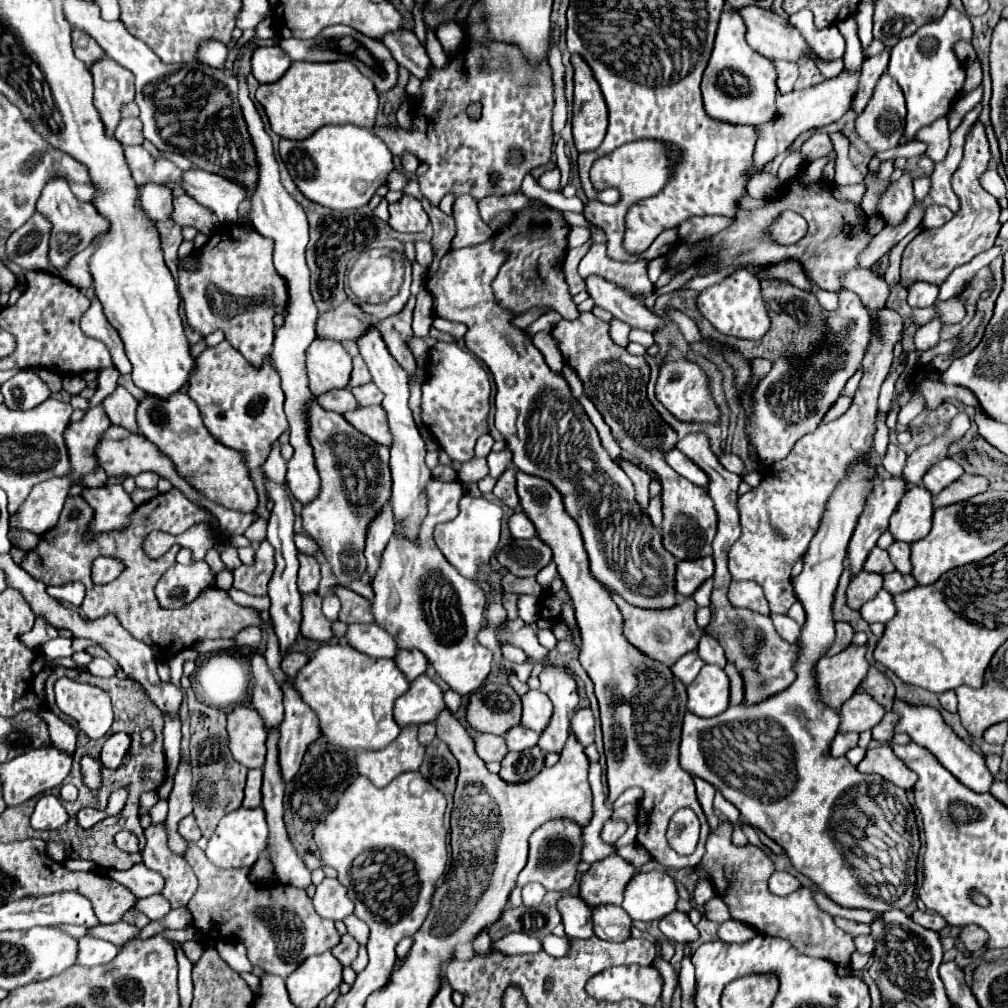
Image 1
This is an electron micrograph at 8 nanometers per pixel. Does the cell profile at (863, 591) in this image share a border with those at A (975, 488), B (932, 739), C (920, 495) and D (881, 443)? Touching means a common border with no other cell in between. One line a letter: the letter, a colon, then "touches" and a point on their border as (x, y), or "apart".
A: apart
B: apart
C: apart
D: apart

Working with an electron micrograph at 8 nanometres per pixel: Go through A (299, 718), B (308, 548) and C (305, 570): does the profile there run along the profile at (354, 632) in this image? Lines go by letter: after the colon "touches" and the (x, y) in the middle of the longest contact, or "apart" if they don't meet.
A: apart
B: apart
C: apart

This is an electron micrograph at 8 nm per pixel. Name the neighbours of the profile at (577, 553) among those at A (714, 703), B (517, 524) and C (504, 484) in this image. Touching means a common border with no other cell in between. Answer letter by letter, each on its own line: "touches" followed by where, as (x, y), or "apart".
A: touches (687, 698)
B: touches (530, 520)
C: touches (516, 491)

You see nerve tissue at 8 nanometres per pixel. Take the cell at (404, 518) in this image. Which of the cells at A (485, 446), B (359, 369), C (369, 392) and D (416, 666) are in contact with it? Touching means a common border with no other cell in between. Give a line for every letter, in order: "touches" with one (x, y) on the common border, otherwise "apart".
A: apart
B: touches (367, 367)
C: touches (379, 389)
D: apart

